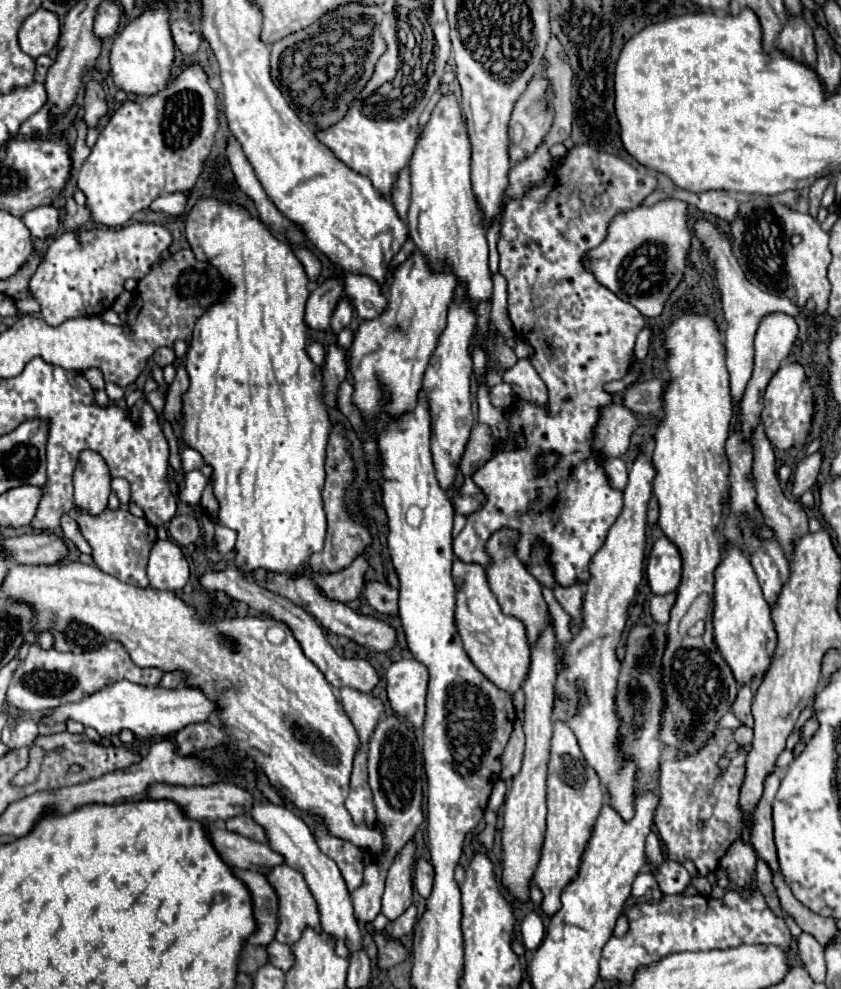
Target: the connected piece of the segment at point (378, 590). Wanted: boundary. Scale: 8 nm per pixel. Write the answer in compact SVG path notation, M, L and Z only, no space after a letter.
M370 580L366 582L366 600L376 612L396 614L398 612L398 590L392 588L388 582Z

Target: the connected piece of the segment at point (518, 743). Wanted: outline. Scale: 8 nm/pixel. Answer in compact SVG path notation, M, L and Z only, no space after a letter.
M516 720L514 722L514 732L512 732L512 736L508 740L508 746L504 750L504 756L502 756L500 776L506 778L506 780L516 776L516 772L520 772L522 756L524 756L524 732L522 732L522 722Z

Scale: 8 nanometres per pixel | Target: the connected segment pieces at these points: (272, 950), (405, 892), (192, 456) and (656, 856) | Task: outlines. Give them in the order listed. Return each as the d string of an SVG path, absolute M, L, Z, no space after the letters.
M272 940L268 946L266 946L266 952L268 952L268 960L280 968L280 970L288 970L292 968L292 950L288 944L280 944L276 940Z
M410 840L392 862L386 876L386 890L382 896L382 914L396 920L412 904L412 864L416 860L416 844Z
M184 448L184 452L180 456L182 456L182 468L178 472L174 472L176 484L180 484L190 470L200 470L202 464L204 464L202 456L196 450L192 450L192 448Z
M650 832L646 838L646 856L648 856L648 860L664 860L656 832Z

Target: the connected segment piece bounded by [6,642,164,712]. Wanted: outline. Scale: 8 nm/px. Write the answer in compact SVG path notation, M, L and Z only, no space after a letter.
M110 642L96 652L86 654L66 654L56 652L54 648L42 650L38 644L30 646L26 662L16 668L16 674L10 680L6 702L20 712L44 712L48 708L56 708L56 704L66 704L72 700L80 700L80 696L88 696L88 692L96 692L96 688L104 688L104 684L112 684L112 680L130 680L142 686L156 686L164 672L158 668L138 668L132 664L128 652L122 644Z

